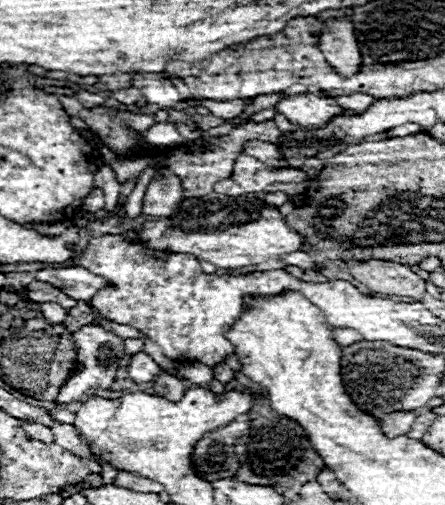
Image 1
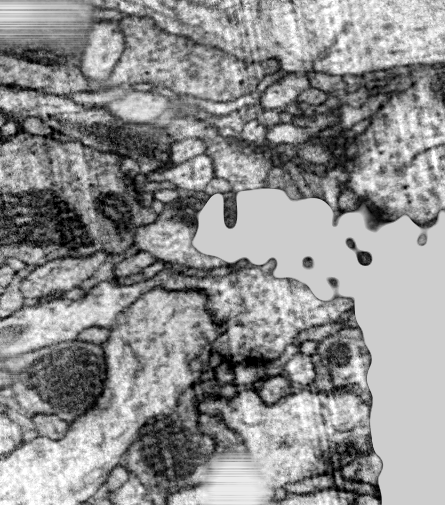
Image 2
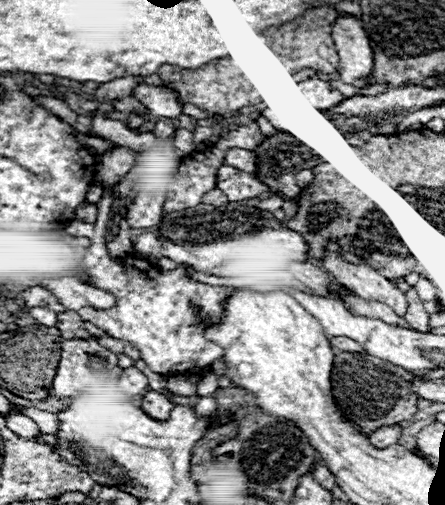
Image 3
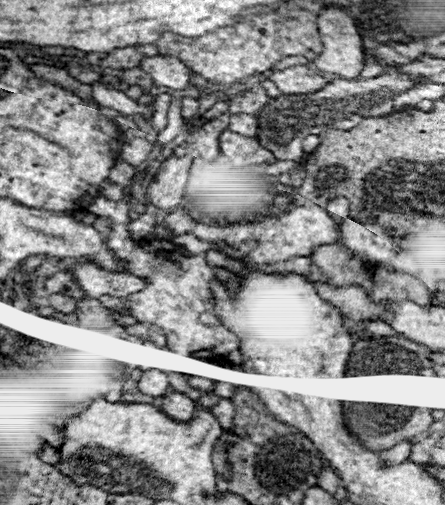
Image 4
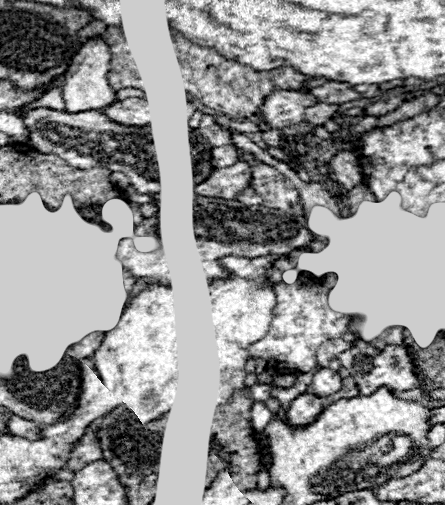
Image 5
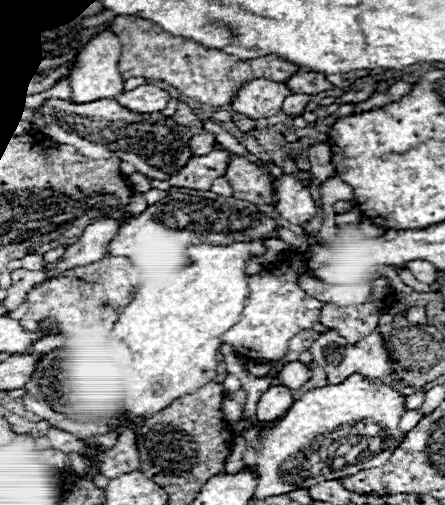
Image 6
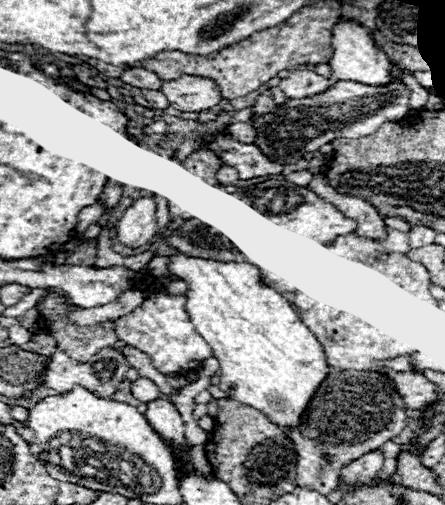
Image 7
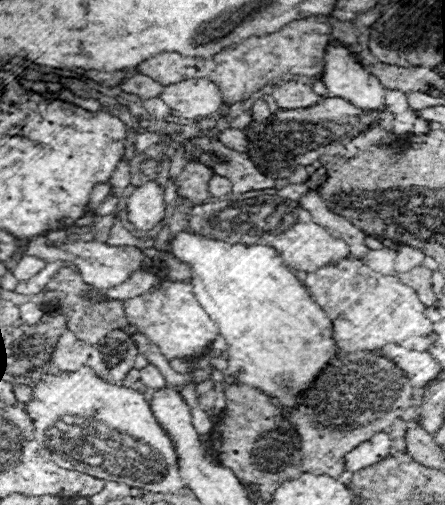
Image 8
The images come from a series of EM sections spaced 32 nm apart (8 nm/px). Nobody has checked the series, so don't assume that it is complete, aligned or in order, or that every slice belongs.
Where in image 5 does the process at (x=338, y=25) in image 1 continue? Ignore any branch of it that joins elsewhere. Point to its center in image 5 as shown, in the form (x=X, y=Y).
(x=85, y=85)

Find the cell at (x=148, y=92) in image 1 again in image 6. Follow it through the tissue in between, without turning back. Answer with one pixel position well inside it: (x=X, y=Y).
(x=255, y=99)

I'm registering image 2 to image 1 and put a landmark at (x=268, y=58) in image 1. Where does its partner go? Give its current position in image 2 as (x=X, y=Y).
(x=176, y=58)

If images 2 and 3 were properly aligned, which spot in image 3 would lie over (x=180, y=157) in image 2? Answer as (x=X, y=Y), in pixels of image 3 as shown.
(x=252, y=169)

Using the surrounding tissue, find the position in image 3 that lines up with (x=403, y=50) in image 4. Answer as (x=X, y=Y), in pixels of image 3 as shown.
(x=415, y=62)

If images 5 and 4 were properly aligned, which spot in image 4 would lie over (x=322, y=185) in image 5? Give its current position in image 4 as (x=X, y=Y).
(x=163, y=163)

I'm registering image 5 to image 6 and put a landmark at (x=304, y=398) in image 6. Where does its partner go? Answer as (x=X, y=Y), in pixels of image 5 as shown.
(x=334, y=408)

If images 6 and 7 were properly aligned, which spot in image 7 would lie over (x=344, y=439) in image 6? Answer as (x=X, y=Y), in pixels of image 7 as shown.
(x=94, y=451)

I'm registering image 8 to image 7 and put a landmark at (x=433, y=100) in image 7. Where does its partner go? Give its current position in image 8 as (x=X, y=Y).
(x=421, y=124)

